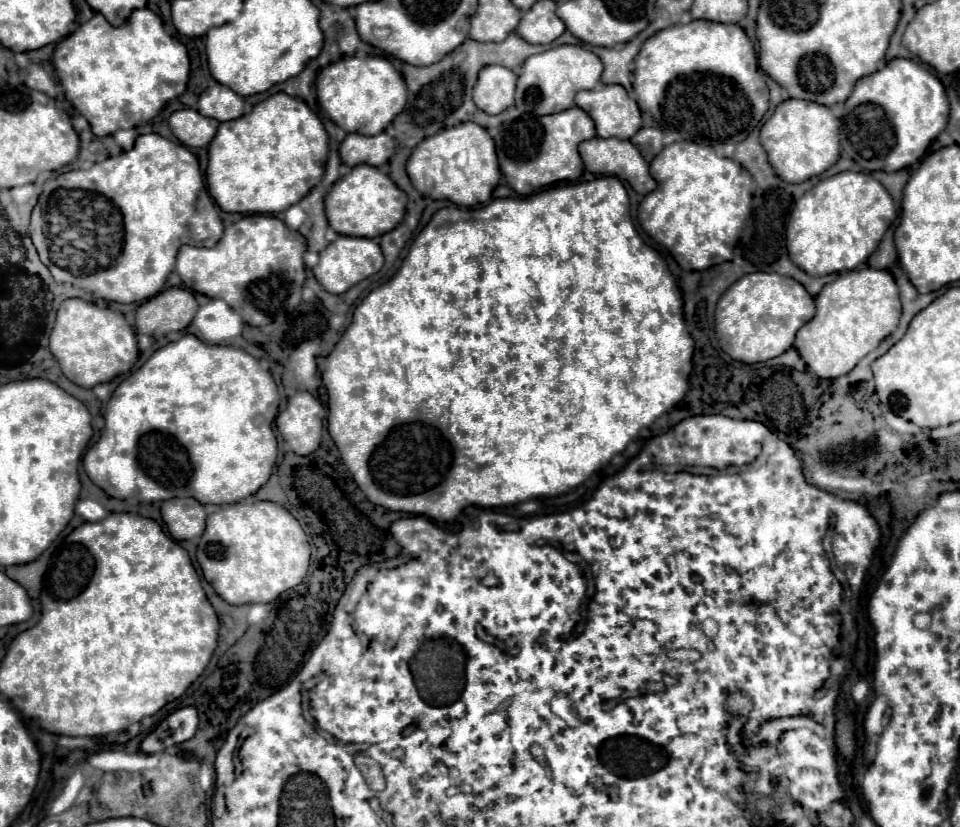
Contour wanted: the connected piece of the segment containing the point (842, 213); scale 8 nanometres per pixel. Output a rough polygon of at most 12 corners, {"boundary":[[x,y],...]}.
{"boundary":[[840,172],[798,202],[790,260],[854,270],[896,206],[870,174]]}

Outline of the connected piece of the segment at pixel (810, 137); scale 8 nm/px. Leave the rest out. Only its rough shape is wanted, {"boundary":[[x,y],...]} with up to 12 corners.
{"boundary":[[784,100],[760,130],[784,182],[826,172],[840,122],[816,102]]}

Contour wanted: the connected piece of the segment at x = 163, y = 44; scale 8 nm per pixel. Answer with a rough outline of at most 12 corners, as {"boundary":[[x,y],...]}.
{"boundary":[[94,14],[52,54],[100,138],[152,120],[190,60],[162,19]]}

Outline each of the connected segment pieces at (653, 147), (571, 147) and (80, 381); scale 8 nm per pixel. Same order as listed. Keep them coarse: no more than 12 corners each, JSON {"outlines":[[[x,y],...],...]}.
{"outlines":[[[642,128],[630,138],[650,162],[664,148],[660,128]],[[578,106],[488,132],[514,192],[580,178],[596,136]],[[68,298],[50,352],[92,388],[130,372],[136,334],[124,314]]]}

